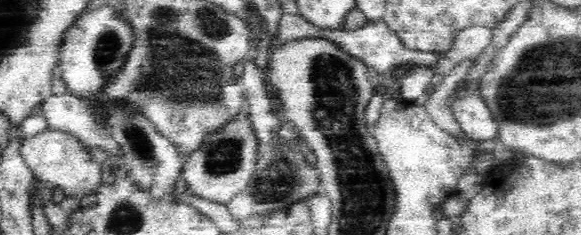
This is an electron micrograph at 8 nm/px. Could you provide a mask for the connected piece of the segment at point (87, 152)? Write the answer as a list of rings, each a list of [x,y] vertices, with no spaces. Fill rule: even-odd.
[[[46,128],[40,134],[25,138],[20,152],[35,178],[58,188],[59,195],[82,198],[88,192],[95,194],[102,184],[101,162],[96,159],[94,149],[62,129]]]

